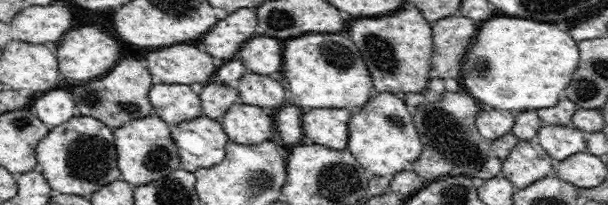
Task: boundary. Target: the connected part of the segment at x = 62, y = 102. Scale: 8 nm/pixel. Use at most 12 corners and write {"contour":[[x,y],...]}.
{"contour":[[51,90],[33,112],[50,131],[78,115],[72,95]]}

